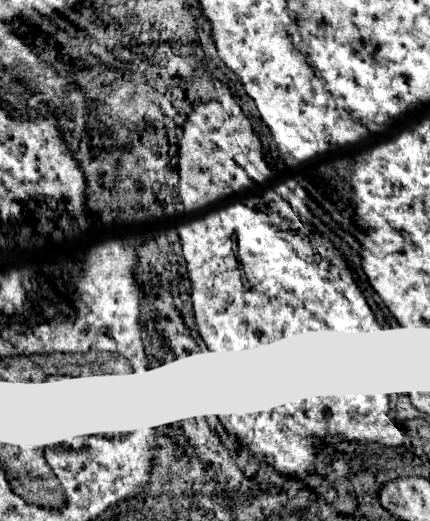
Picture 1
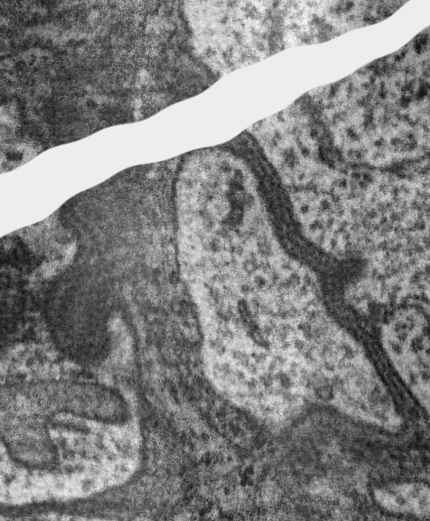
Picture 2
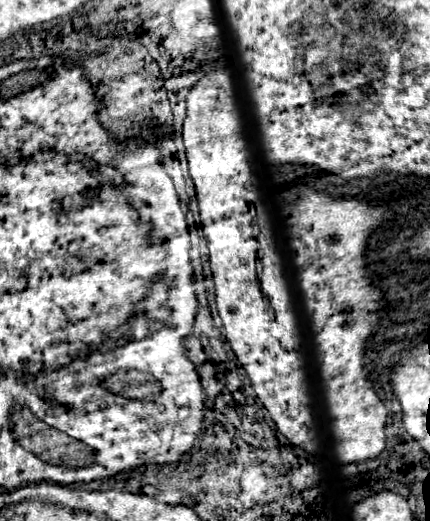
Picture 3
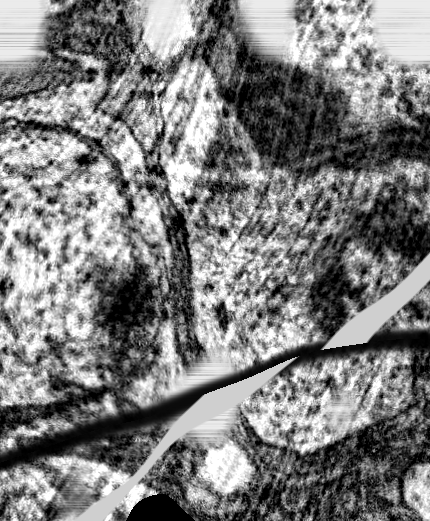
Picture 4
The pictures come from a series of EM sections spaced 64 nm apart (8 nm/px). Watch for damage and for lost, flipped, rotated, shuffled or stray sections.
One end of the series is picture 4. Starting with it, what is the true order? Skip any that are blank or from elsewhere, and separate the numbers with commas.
4, 3, 1, 2

